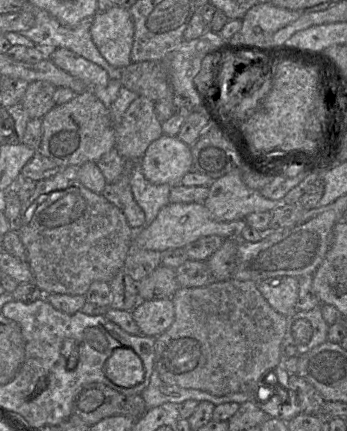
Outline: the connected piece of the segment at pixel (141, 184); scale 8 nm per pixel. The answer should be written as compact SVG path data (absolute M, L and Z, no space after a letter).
M126 162L133 196L145 214L145 225L157 217L160 209L170 203L171 185L149 182L139 168L139 162Z

